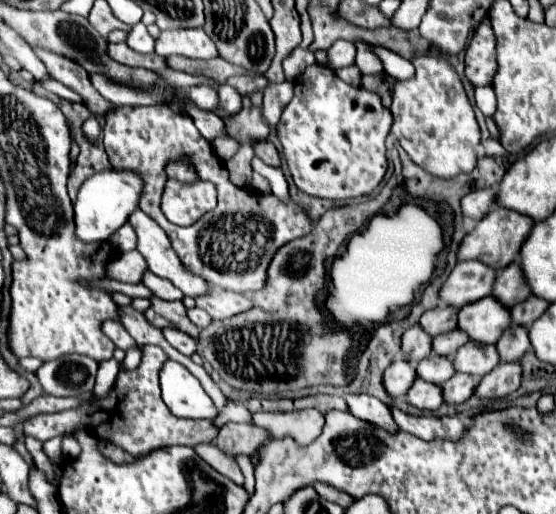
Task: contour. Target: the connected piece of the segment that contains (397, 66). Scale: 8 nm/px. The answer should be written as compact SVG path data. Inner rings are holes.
M380 46L374 47L374 53L380 57L384 65L384 72L392 75L392 77L402 80L411 78L415 74L415 69L412 63L398 54Z

